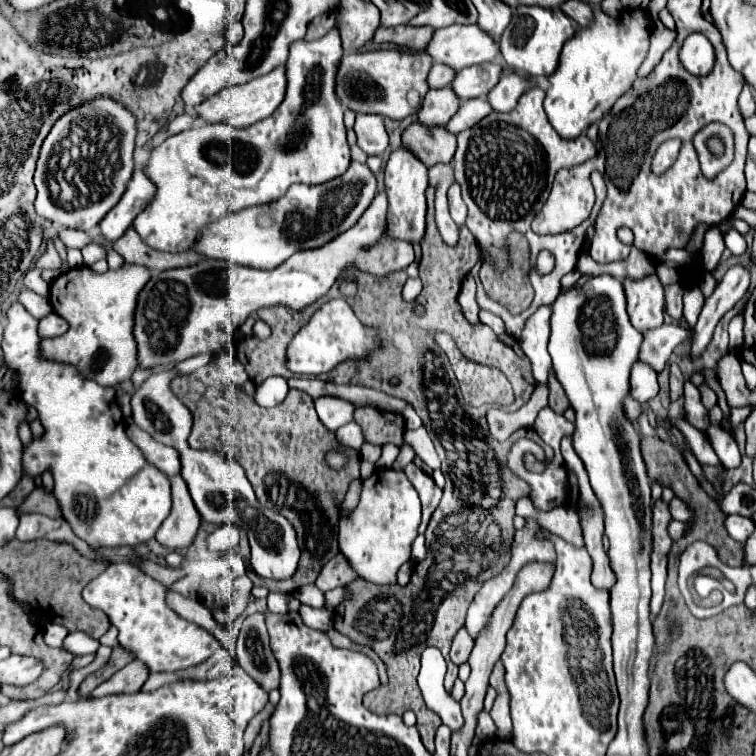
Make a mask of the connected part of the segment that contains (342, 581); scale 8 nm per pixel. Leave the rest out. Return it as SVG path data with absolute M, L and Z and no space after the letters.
M336 554L318 574L316 578L316 586L322 592L328 592L336 586L348 586L350 582L358 580L358 574L354 574L354 568L350 566L350 562L346 562L344 554Z

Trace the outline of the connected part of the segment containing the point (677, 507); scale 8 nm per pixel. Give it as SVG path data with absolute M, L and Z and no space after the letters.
M672 498L672 502L670 502L670 512L672 512L674 520L690 522L690 506L682 506L682 502L678 502L678 498Z

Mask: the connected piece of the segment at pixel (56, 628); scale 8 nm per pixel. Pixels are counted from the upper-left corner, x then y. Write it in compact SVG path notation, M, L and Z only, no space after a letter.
M50 622L50 624L44 626L44 640L46 640L48 646L62 646L66 636L68 636L68 630L64 626L60 626L60 624Z

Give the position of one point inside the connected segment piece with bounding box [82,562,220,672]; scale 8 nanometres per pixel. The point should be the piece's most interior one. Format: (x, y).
(135, 603)

